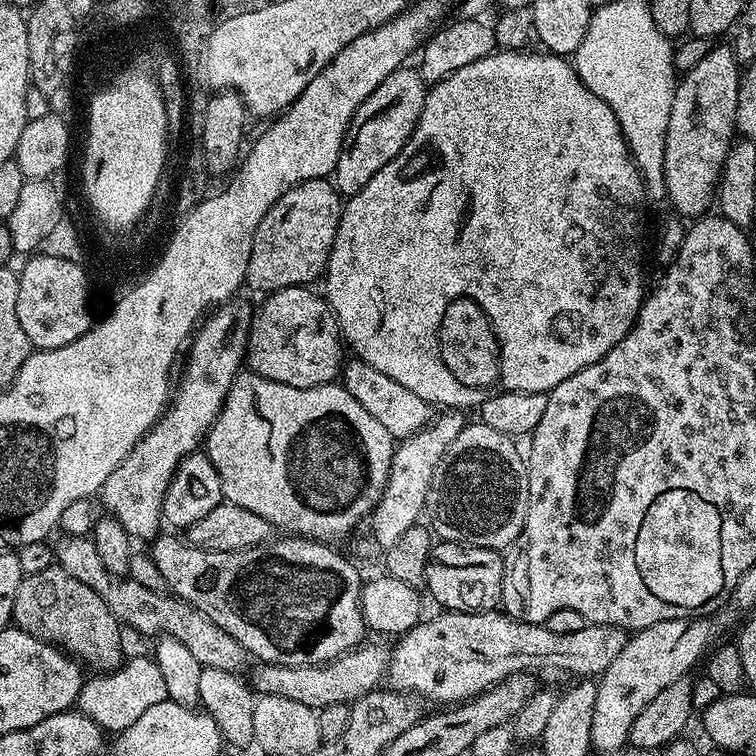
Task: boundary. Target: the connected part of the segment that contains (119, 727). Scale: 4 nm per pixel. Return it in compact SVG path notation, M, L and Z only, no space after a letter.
M148 655L136 656L130 660L111 674L96 674L93 675L93 680L85 679L81 686L79 711L89 716L108 734L118 734L134 726L134 722L138 722L138 718L142 718L150 706L158 706L158 702L168 699L166 681L162 679L162 670L158 670L155 659Z

